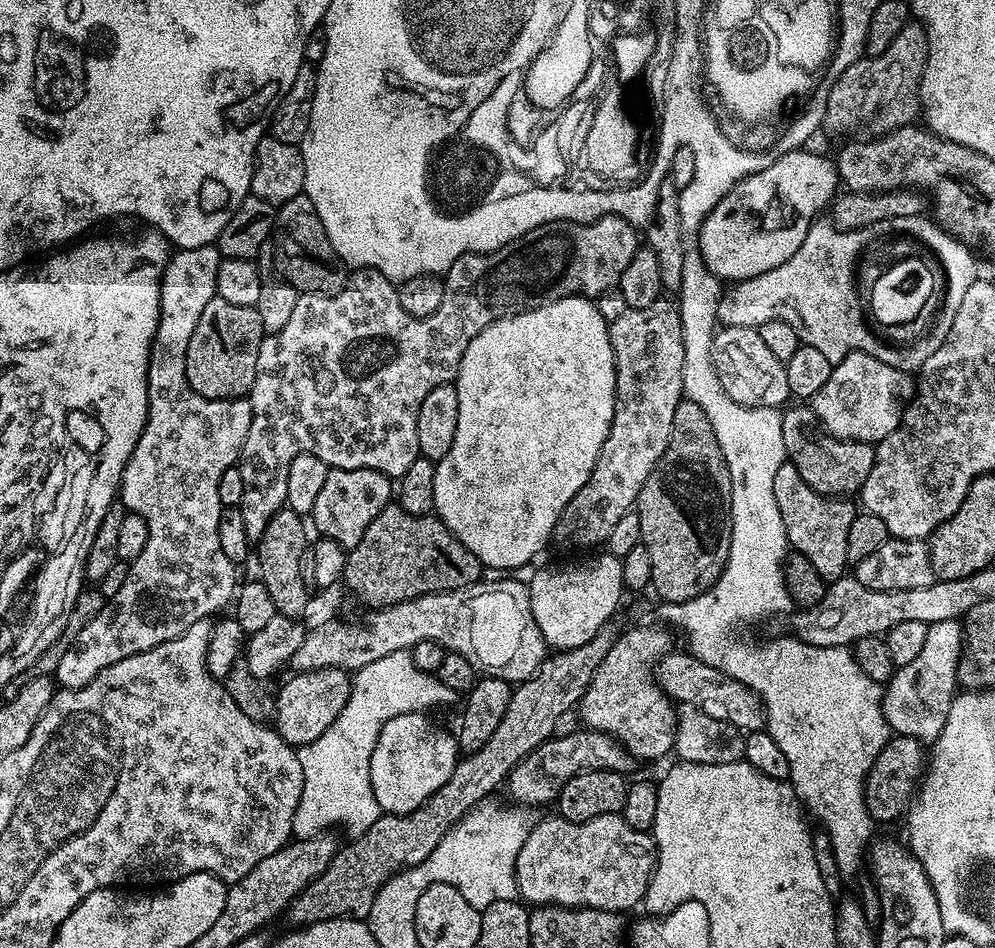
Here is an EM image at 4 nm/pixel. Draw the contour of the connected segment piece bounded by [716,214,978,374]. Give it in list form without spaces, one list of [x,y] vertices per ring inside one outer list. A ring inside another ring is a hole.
[[[921,214],[910,218],[890,218],[882,222],[874,222],[865,228],[843,232],[841,228],[824,218],[817,218],[808,228],[806,238],[782,266],[774,266],[774,270],[766,270],[766,274],[758,274],[749,280],[733,283],[732,288],[723,293],[718,302],[717,321],[723,327],[746,326],[761,328],[766,322],[781,320],[795,328],[800,335],[801,344],[814,346],[825,358],[830,358],[833,366],[842,362],[852,352],[865,352],[878,362],[886,362],[886,366],[901,368],[903,372],[915,373],[942,346],[946,334],[950,334],[950,322],[954,322],[954,314],[958,314],[958,306],[962,306],[962,297],[966,290],[977,280],[976,260],[968,249],[967,243],[954,236],[949,236],[935,219]],[[900,230],[914,232],[914,246],[918,234],[918,248],[922,256],[930,258],[930,266],[938,269],[938,275],[944,279],[942,290],[944,297],[938,301],[938,310],[942,310],[932,328],[932,338],[916,344],[908,344],[884,332],[878,332],[870,326],[870,316],[858,314],[856,302],[850,286],[854,284],[856,264],[862,262],[862,253],[873,250],[876,244],[894,245],[894,237]]]

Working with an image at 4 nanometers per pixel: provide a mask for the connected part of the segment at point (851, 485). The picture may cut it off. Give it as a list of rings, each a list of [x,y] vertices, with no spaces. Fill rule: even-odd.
[[[804,402],[795,406],[797,408],[785,407],[782,412],[782,442],[787,463],[792,464],[794,470],[802,474],[802,482],[818,494],[848,498],[859,493],[866,478],[870,478],[870,470],[874,470],[875,447],[866,442],[839,440],[837,436],[831,436],[813,408]]]

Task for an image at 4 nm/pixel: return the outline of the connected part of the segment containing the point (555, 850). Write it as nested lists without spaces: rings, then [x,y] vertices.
[[[623,815],[599,816],[593,820],[588,820],[585,824],[575,824],[563,818],[556,820],[541,819],[534,827],[532,832],[526,838],[522,850],[518,854],[516,863],[516,890],[519,899],[528,906],[559,906],[562,908],[597,908],[603,912],[627,913],[627,908],[632,908],[641,903],[648,889],[648,883],[652,877],[652,870],[656,866],[656,841],[652,839],[648,832],[639,832],[628,825]]]

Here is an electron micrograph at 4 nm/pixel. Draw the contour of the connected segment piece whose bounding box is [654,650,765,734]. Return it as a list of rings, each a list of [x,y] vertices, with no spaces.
[[[673,650],[663,656],[654,669],[654,679],[673,701],[689,704],[714,718],[730,722],[745,734],[759,732],[765,727],[764,705],[757,692],[742,686],[738,678],[730,678],[722,674],[722,670],[714,670],[714,666],[706,666],[706,662],[687,650]]]

